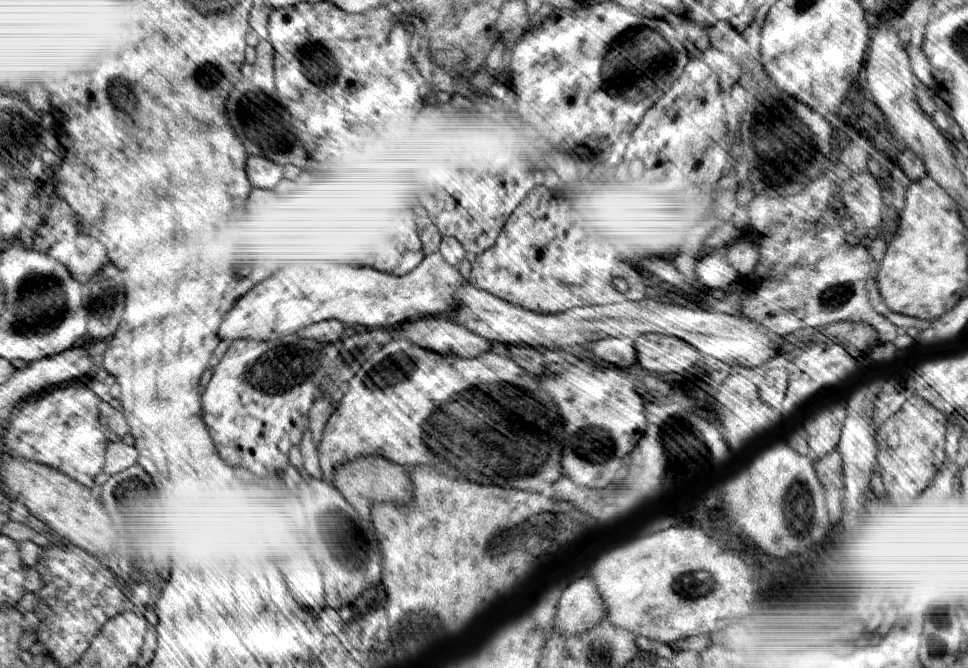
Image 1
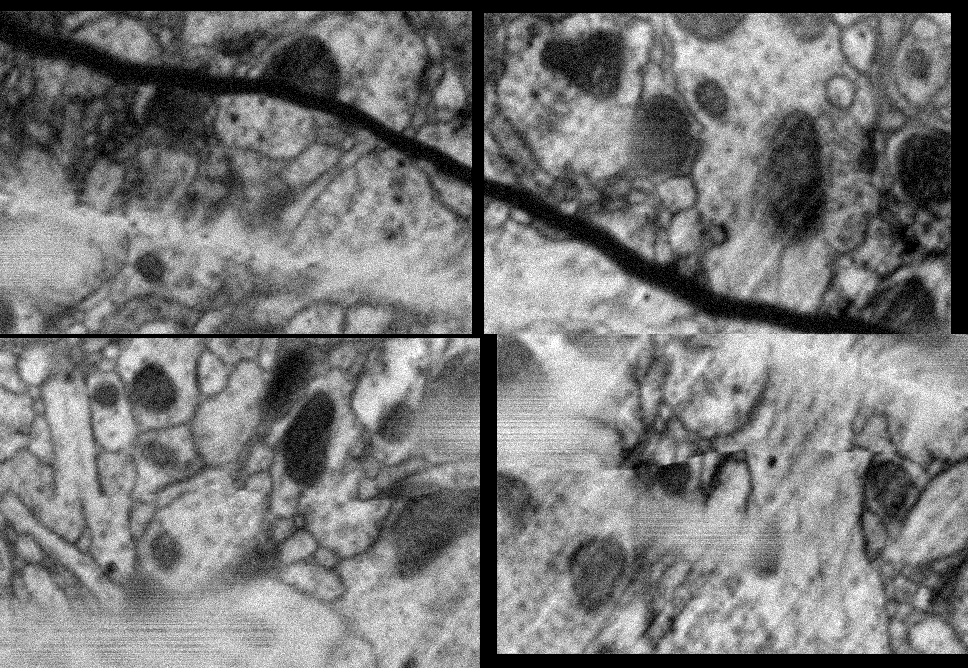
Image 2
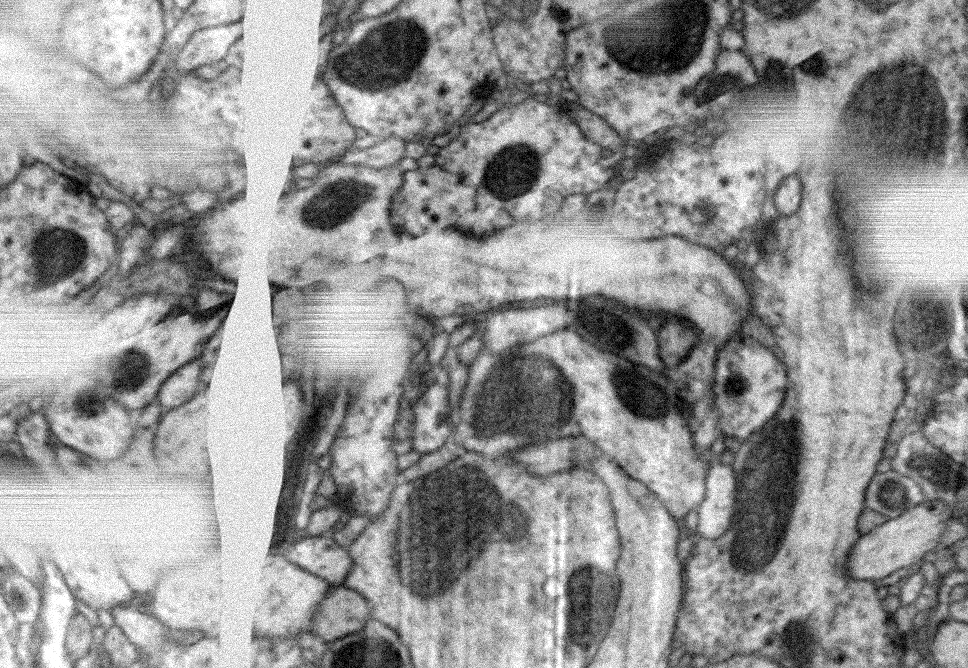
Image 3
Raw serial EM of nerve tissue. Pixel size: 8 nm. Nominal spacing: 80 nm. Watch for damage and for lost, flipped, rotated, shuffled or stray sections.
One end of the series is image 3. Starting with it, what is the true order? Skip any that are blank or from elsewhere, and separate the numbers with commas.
3, 2, 1

